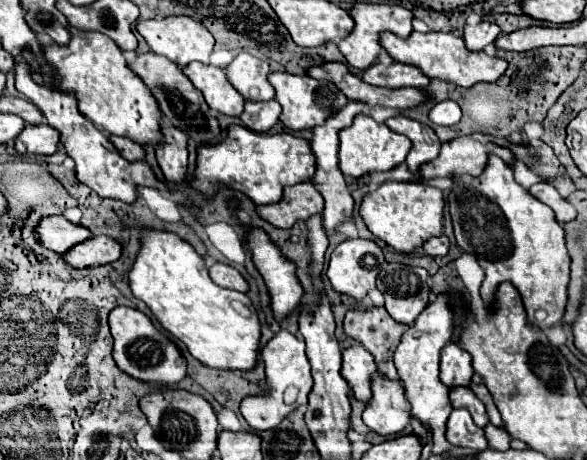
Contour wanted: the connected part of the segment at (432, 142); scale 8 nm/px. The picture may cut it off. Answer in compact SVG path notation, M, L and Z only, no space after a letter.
M393 116L385 124L393 132L403 134L403 136L407 136L411 140L411 150L409 150L405 162L409 166L409 172L419 178L421 166L431 162L431 160L435 160L439 156L441 140L437 138L437 134L427 124L415 122L415 120L405 118L405 116Z

